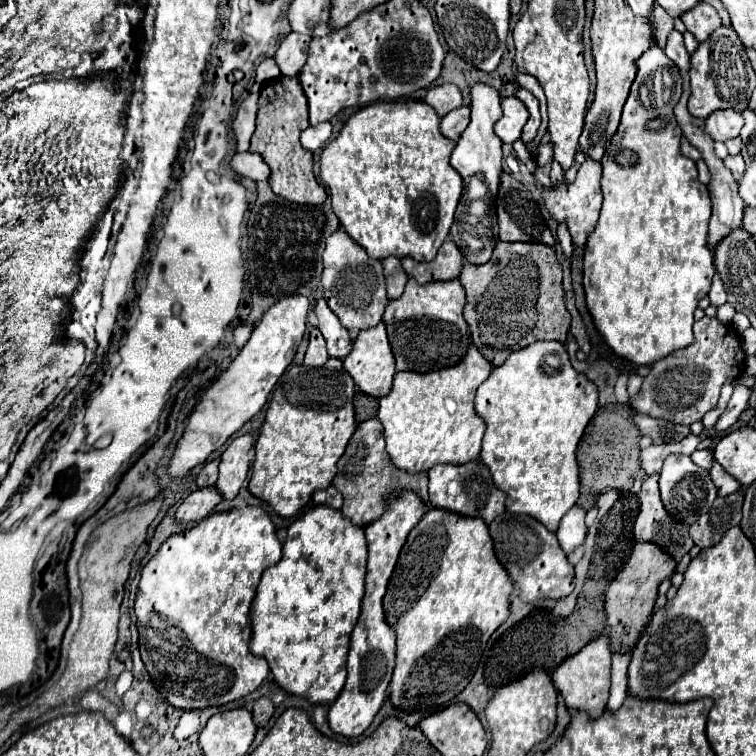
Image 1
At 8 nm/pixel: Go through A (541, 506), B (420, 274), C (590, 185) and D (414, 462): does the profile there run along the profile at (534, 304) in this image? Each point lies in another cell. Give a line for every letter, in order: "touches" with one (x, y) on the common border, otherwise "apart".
A: touches (540, 341)
B: touches (461, 270)
C: apart
D: touches (482, 354)

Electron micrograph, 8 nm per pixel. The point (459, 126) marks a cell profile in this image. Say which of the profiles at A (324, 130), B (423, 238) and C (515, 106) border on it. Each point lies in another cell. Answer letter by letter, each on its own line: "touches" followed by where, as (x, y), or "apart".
A: apart
B: touches (443, 134)
C: apart

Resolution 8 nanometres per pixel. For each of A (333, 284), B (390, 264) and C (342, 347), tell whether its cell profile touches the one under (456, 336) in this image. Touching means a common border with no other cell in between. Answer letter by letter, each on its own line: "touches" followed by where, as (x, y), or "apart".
A: touches (383, 310)
B: touches (402, 293)
C: apart

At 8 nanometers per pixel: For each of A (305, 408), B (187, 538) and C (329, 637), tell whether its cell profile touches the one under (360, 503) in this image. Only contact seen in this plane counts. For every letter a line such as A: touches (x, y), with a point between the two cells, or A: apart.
A: touches (342, 454)
B: apart
C: touches (351, 519)

